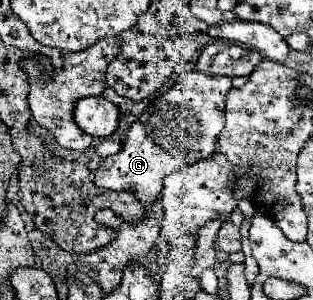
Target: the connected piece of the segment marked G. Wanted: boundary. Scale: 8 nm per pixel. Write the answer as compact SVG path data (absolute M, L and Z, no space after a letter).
M196 71L184 73L164 95L150 101L142 115L126 129L122 149L100 163L94 173L94 185L112 191L130 189L144 205L156 201L166 175L216 153L218 135L224 129L224 97L230 89L230 77L206 77Z

